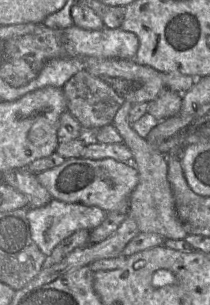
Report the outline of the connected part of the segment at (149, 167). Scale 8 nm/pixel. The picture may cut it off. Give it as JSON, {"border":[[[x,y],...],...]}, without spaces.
{"border":[[[125,102],[119,109],[113,126],[118,130],[123,138],[123,142],[133,153],[132,163],[139,173],[139,182],[129,197],[129,214],[137,223],[138,229],[142,233],[157,233],[165,239],[180,240],[185,239],[188,233],[180,221],[171,185],[168,181],[168,164],[166,155],[157,151],[146,138],[141,137],[128,121],[128,114],[132,107],[132,102]]]}

